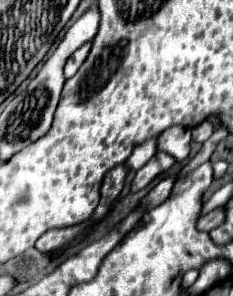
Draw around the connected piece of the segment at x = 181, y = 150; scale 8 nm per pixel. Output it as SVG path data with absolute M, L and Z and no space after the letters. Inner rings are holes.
M173 126L161 136L157 136L157 150L171 154L177 162L182 162L189 156L191 147L192 130L183 126Z

